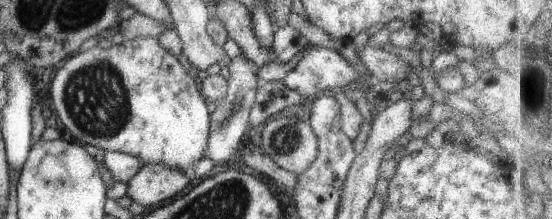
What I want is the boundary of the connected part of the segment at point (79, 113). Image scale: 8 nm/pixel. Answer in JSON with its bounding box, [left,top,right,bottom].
[50,37,211,181]

